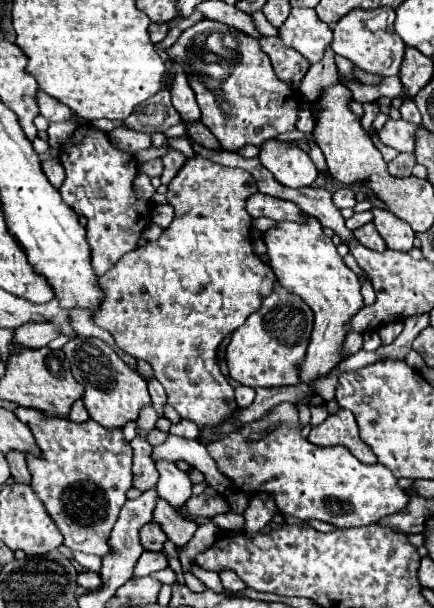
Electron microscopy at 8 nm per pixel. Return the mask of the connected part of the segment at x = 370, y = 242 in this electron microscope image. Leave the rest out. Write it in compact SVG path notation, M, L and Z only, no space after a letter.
M368 222L368 224L360 226L358 230L354 230L354 236L358 238L360 244L364 244L368 248L374 248L374 250L384 250L386 248L382 236L378 234L378 230L376 230L376 226L372 222Z

